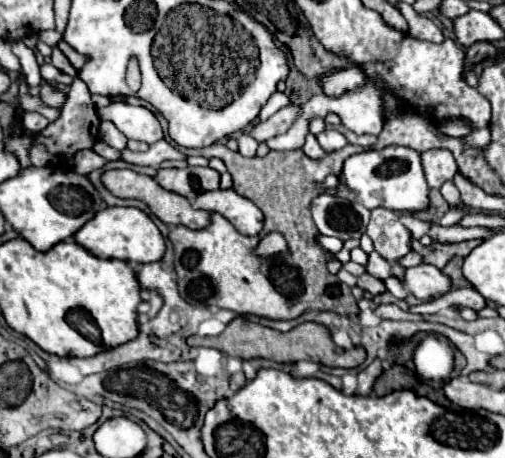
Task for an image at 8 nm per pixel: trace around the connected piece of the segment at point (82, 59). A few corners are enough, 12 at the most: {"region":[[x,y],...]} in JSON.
{"region":[[65,41],[59,49],[75,69],[81,69],[87,61],[85,55],[71,49]]}

